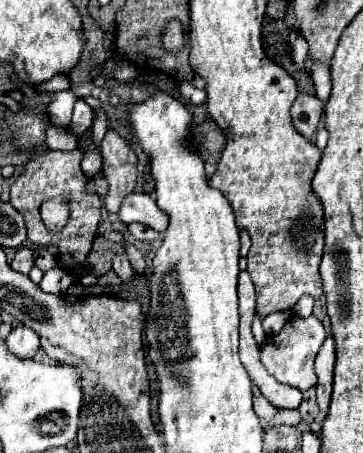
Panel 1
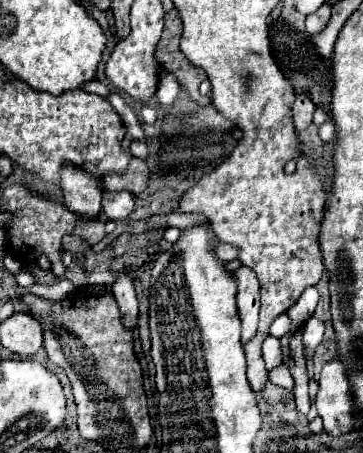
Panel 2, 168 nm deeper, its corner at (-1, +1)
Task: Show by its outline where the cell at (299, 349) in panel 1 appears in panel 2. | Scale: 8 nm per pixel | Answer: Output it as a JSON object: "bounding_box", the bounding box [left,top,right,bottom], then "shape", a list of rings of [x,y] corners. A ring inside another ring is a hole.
{"bounding_box":[304,316,324,352],"shape":[[[312,316],[304,324],[304,348],[308,352],[314,352],[318,348],[318,344],[322,342],[322,336],[324,336],[324,322],[318,320],[316,316]]]}

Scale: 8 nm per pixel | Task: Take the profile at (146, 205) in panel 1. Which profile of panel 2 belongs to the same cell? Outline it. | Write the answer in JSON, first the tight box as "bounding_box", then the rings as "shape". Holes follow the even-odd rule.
{"bounding_box":[102,192,134,220],"shape":[[[102,192],[102,212],[110,220],[124,220],[134,210],[132,194],[122,192]]]}

